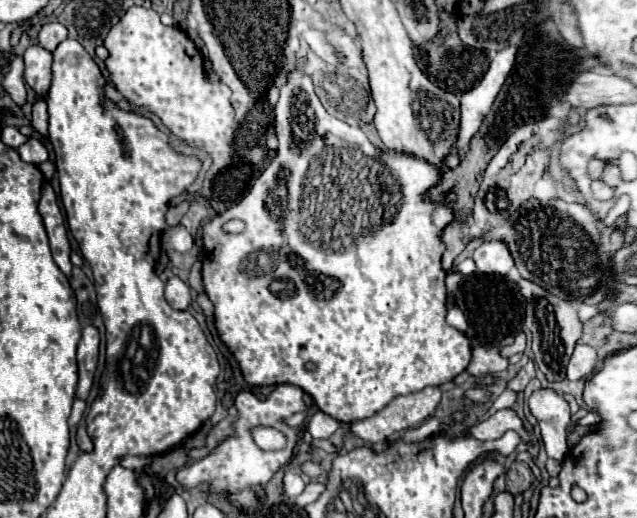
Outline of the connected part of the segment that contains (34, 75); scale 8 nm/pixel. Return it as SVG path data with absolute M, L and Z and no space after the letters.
M30 44L24 52L24 80L32 86L34 92L38 94L46 94L50 88L50 66L52 66L52 54L42 48L40 44Z

